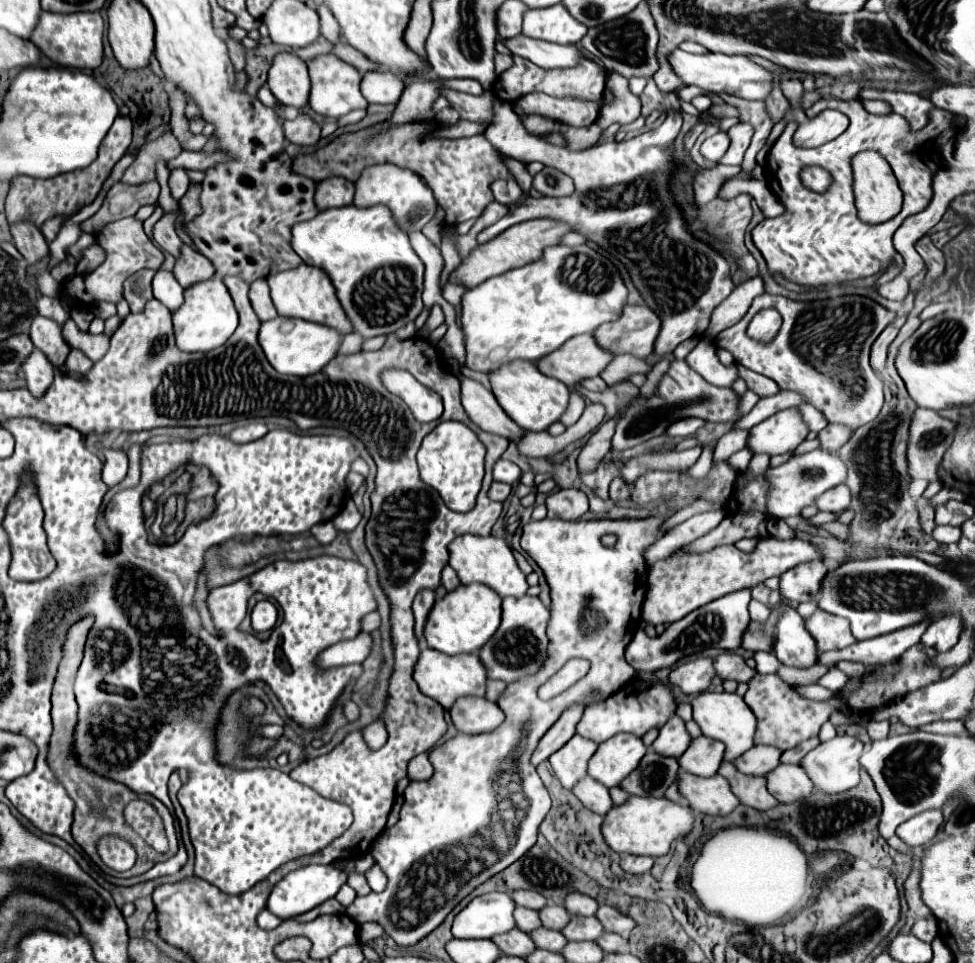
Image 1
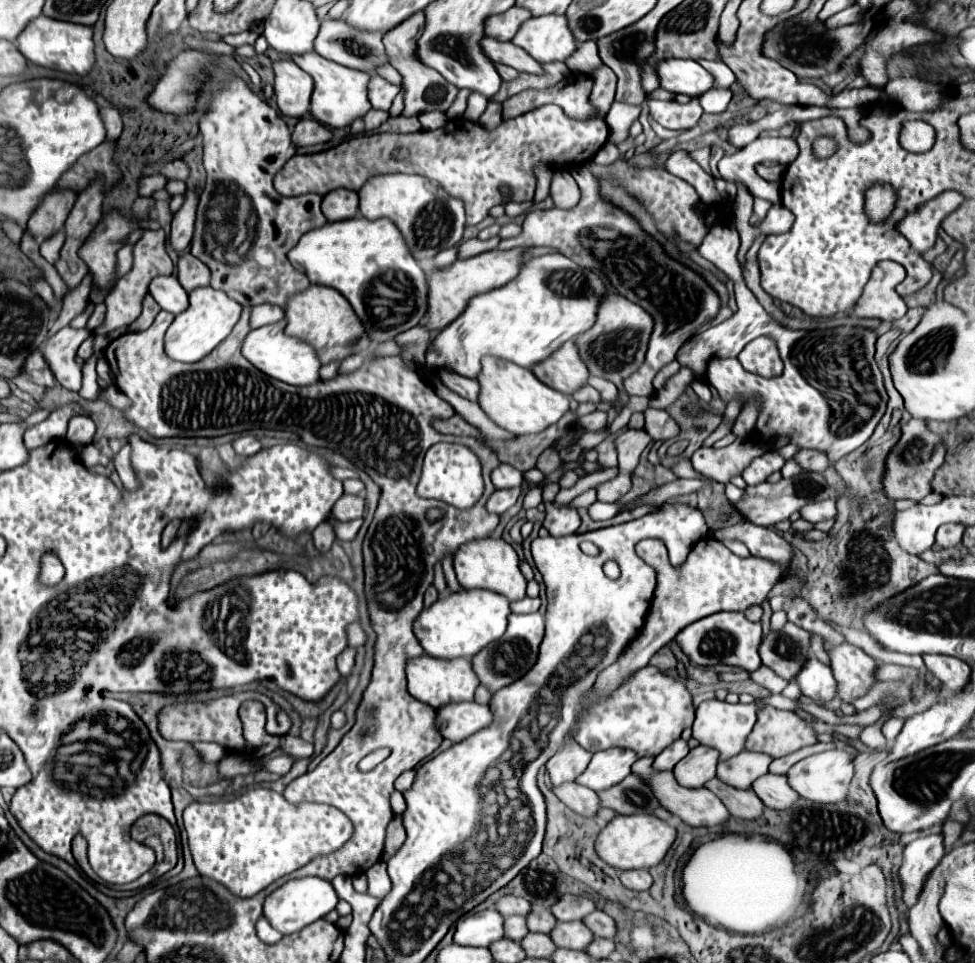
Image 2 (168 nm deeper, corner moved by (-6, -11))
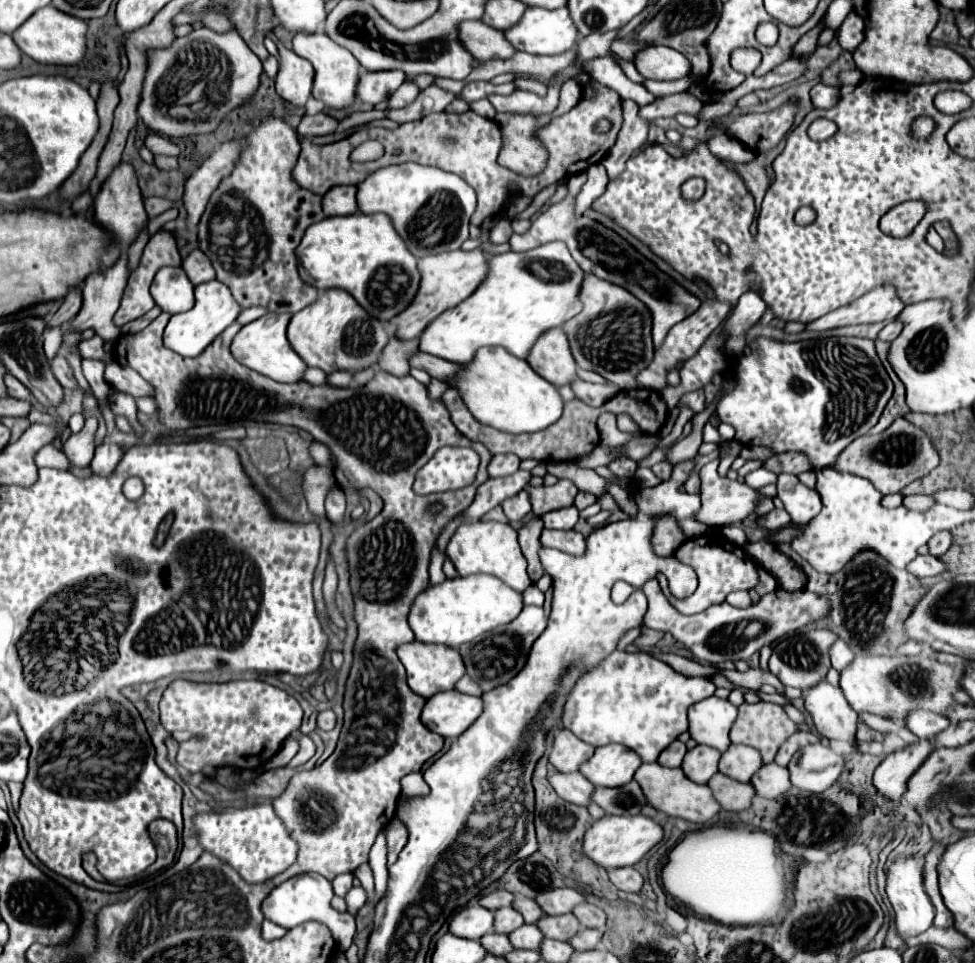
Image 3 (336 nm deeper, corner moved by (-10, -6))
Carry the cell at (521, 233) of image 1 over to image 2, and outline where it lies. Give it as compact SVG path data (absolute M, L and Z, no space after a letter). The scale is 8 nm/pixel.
M514 247L508 251L492 249L486 253L480 253L470 259L456 259L448 269L442 271L432 271L428 275L428 287L430 287L430 311L428 319L422 321L428 329L442 329L448 323L452 323L468 305L468 301L474 295L488 293L496 287L502 287L510 283L514 277L518 277L522 265L526 259L526 249L524 247Z

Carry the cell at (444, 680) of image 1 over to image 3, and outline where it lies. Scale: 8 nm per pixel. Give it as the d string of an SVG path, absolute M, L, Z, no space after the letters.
M414 640L398 646L396 654L408 672L408 686L424 698L430 698L442 690L452 690L454 684L464 676L464 666L458 650L444 644L422 644Z

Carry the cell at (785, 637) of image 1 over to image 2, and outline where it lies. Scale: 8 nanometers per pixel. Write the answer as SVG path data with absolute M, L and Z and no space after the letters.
M814 655L804 661L800 673L796 675L796 683L806 697L814 699L820 705L836 697L836 679L832 677L830 665L824 665Z

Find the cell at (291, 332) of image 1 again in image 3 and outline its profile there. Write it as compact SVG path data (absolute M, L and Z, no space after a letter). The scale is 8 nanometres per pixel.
M266 312L258 320L246 324L232 340L232 346L230 346L232 356L238 358L238 362L242 366L246 366L250 370L256 370L258 374L264 374L264 376L268 376L272 380L278 380L278 382L298 382L308 366L302 364L302 358L288 344L286 326L288 326L290 318L292 318L290 314Z

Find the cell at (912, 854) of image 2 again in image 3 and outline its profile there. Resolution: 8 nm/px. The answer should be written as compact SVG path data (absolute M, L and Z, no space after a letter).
M906 856L906 858L898 860L888 872L886 894L888 894L888 900L894 908L896 932L900 938L910 938L910 936L918 936L918 934L926 932L934 920L934 906L930 904L930 898L926 896L924 886L922 886L922 864L924 864L924 860Z

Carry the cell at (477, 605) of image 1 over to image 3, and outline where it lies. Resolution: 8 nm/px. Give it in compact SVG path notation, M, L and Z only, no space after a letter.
M474 574L466 578L456 576L442 584L428 586L422 594L418 594L408 612L408 624L420 642L458 648L460 644L474 640L478 634L512 622L520 614L522 606L522 594L506 586L500 578L488 574Z

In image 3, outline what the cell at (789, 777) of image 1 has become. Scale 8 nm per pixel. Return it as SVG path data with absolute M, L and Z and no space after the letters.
M764 764L750 780L756 794L762 798L778 798L790 790L788 770L778 764Z

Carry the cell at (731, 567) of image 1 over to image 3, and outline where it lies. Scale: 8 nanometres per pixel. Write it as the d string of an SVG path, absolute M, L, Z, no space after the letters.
M700 536L700 538L692 538L686 540L678 550L676 550L676 560L680 560L682 564L688 564L694 568L696 576L698 576L698 588L692 596L688 598L674 598L668 590L666 578L660 574L660 588L664 592L664 596L668 598L668 602L680 612L680 614L698 614L704 612L706 608L724 602L724 598L730 592L736 590L752 590L758 582L758 574L756 574L756 566L754 562L742 552L742 548L726 542L722 536Z

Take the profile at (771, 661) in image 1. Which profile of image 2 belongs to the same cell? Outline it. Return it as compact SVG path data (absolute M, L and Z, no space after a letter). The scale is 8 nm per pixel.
M714 613L682 629L676 637L676 643L694 665L726 663L726 665L742 667L746 671L756 671L762 667L760 655L756 651L760 643L760 635L762 635L760 625L748 621L744 613Z

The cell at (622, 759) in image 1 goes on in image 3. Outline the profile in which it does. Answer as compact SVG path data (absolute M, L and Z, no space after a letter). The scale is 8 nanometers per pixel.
M608 744L596 748L594 756L580 766L580 772L594 786L624 786L632 780L634 772L640 768L642 760L638 754L622 744Z

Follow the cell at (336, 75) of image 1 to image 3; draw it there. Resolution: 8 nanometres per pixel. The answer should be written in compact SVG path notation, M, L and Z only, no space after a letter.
M324 30L320 32L300 32L294 36L292 40L292 50L310 60L312 66L314 66L314 88L312 88L312 96L316 100L322 100L328 108L346 108L354 102L356 98L356 84L358 84L358 78L360 78L360 72L362 72L362 66L358 64L358 60L352 56L352 52L340 44L336 44Z

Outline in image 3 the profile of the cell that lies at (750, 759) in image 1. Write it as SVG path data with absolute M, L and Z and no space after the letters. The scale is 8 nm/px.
M732 744L720 758L718 770L738 782L750 782L754 772L762 766L760 754L752 746Z

